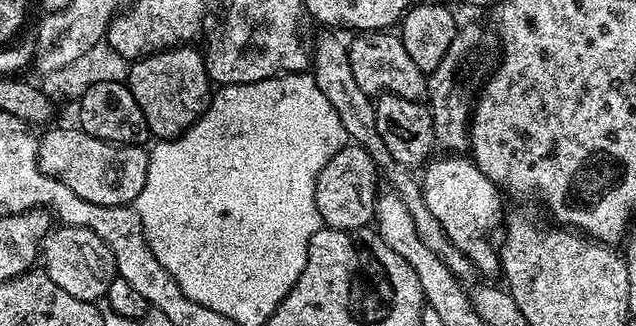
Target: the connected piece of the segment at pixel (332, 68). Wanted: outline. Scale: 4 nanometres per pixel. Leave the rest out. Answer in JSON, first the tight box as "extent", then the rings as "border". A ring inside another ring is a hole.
{"extent":[311,36,479,282],"border":[[[323,36],[317,44],[315,42],[311,56],[311,75],[319,86],[319,90],[326,95],[327,102],[331,103],[338,114],[346,137],[367,150],[367,154],[371,155],[372,161],[383,173],[384,179],[385,176],[389,179],[388,187],[396,192],[399,198],[403,198],[403,206],[411,210],[411,218],[415,221],[415,231],[418,232],[419,239],[430,248],[431,254],[441,259],[447,266],[447,270],[451,270],[451,274],[457,280],[468,282],[468,280],[478,279],[479,273],[477,267],[471,262],[471,258],[467,258],[467,254],[463,254],[463,250],[459,250],[459,246],[455,246],[455,242],[447,238],[447,230],[443,230],[443,226],[439,226],[439,218],[431,214],[431,206],[427,206],[423,198],[420,179],[399,162],[395,162],[395,158],[391,158],[391,154],[388,153],[383,138],[375,128],[374,99],[356,85],[346,43],[333,36]]]}

